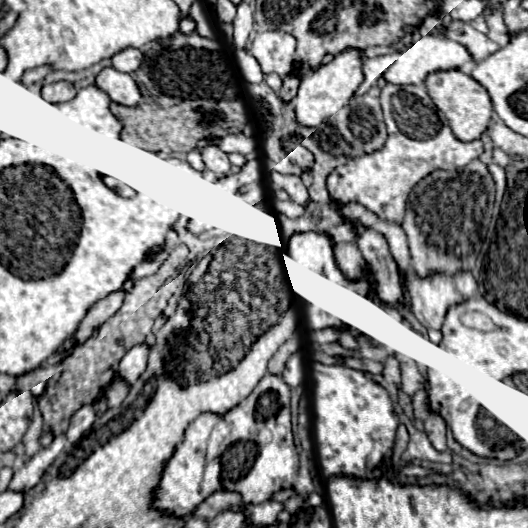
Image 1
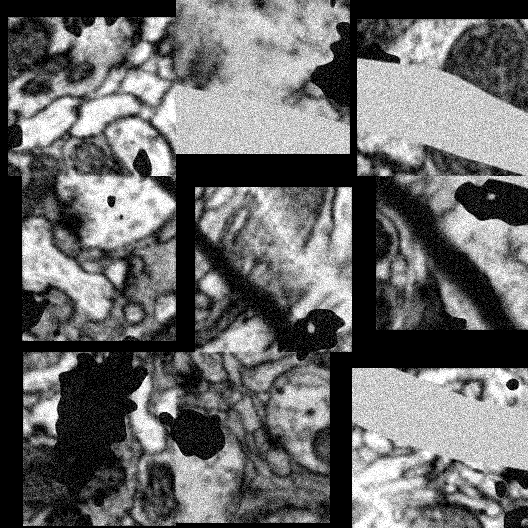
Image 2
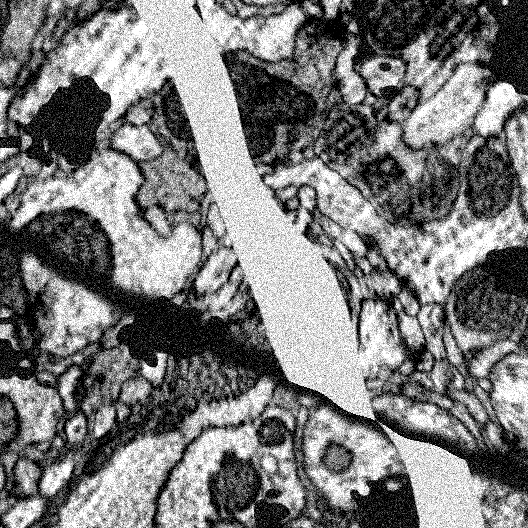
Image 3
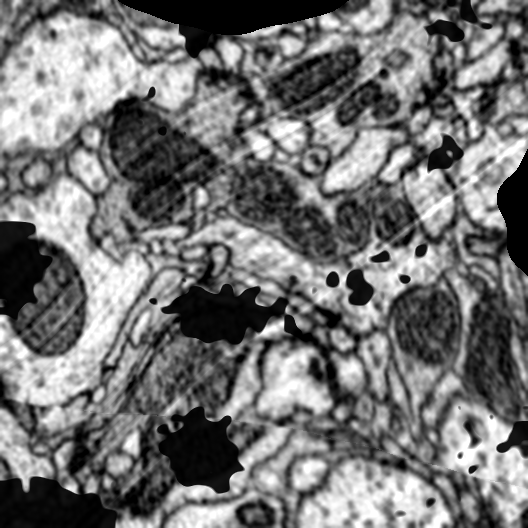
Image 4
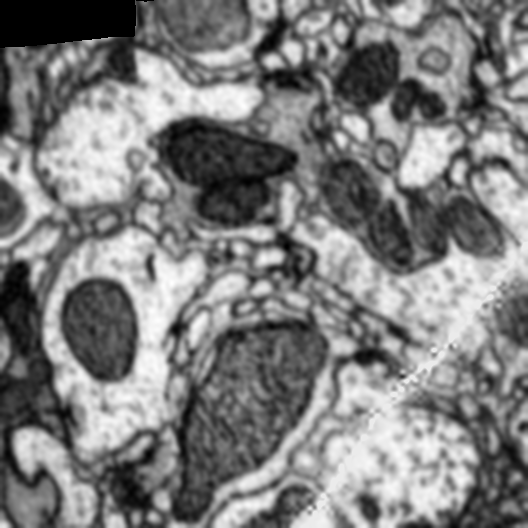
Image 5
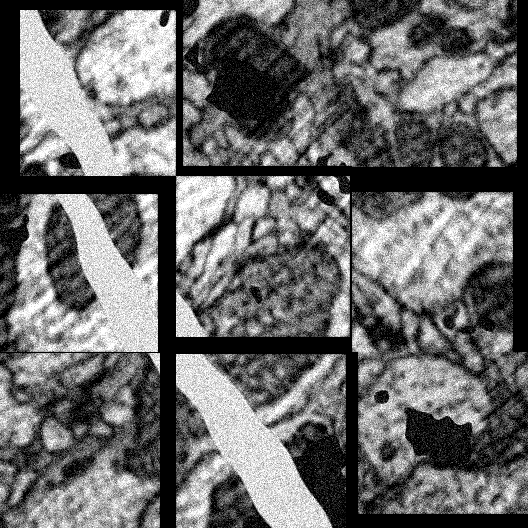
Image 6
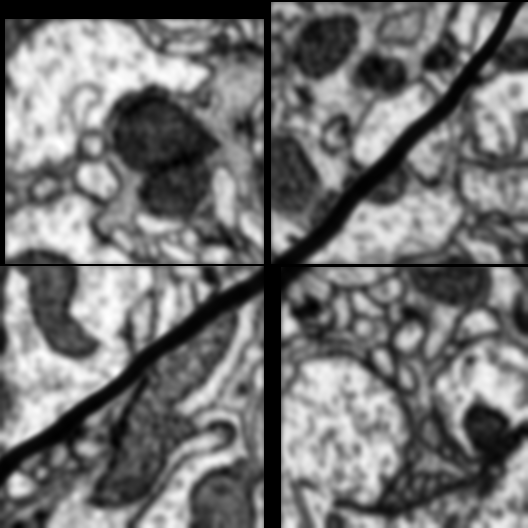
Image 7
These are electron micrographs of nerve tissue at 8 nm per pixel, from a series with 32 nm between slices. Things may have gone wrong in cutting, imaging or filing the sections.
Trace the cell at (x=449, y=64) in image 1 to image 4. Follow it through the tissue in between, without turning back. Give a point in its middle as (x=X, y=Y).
(x=404, y=156)

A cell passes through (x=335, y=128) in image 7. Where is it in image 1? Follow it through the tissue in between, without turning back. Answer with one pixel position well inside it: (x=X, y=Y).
(x=289, y=89)

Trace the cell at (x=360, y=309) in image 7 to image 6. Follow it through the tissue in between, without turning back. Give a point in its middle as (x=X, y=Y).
(x=430, y=339)

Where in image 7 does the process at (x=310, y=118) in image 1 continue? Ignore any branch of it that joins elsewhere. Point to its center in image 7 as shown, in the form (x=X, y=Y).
(x=390, y=126)

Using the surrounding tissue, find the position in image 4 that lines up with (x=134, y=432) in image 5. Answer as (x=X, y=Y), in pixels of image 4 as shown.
(x=66, y=399)

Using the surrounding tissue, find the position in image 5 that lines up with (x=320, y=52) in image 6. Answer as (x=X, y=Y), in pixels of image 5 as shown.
(x=301, y=136)

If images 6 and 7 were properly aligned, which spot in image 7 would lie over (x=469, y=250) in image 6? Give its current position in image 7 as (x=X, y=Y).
(x=395, y=241)

